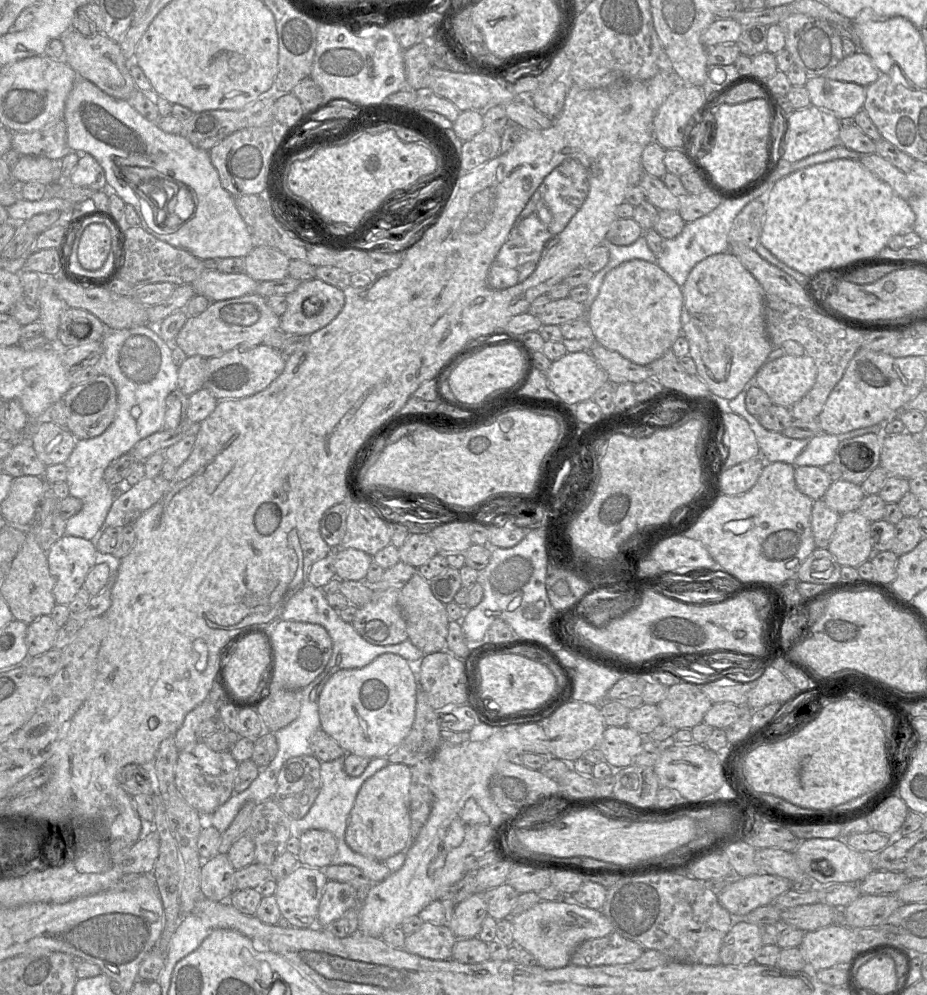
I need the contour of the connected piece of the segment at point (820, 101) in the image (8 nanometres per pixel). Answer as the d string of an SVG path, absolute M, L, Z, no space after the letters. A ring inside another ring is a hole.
M826 76L809 77L804 85L810 97L811 104L832 112L840 121L852 121L854 116L864 106L866 87L854 82L829 79Z

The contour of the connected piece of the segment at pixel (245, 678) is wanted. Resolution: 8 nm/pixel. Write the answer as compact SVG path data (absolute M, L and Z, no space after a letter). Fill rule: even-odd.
M247 634L233 640L224 654L222 682L232 700L244 702L255 689L268 660L264 638Z

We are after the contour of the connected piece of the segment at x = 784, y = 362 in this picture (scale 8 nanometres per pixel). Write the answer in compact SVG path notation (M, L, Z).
M784 355L771 362L766 362L755 376L756 385L770 398L772 404L791 408L800 401L813 387L816 381L817 368L813 359L803 356Z

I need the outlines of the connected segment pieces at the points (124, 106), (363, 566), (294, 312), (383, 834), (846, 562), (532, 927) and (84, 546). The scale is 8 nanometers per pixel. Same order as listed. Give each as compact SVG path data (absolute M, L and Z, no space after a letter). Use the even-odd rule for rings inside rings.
M82 77L76 79L67 97L64 121L67 125L67 146L69 151L85 151L98 161L105 172L107 189L116 193L126 204L134 207L140 217L140 225L147 233L174 247L187 250L201 260L245 257L254 248L250 228L236 208L235 197L222 186L219 174L211 162L209 151L195 147L181 134L164 132L157 126L156 122L147 120L136 111L128 100L114 98ZM134 166L150 167L162 174L162 178L167 178L166 181L184 185L191 191L195 200L195 211L192 217L183 222L175 232L159 234L147 224L135 192L140 194L140 196L146 194L136 188L130 181L130 173L132 171L128 167Z
M355 548L333 550L337 578L340 580L365 580L373 556Z
M318 278L302 281L300 285L291 293L286 295L287 308L279 317L279 329L286 334L299 334L309 336L329 324L341 312L345 304L343 289L332 286Z
M388 763L362 784L356 795L345 831L345 842L352 851L385 862L391 856L408 849L411 845L410 782L410 766L402 763Z
M858 510L840 515L827 547L840 566L857 568L868 560L873 549L871 523Z
M540 901L509 919L512 923L514 944L531 953L535 962L546 969L568 965L572 954L582 942L601 938L613 932L610 921L601 911L573 902Z
M63 535L47 551L57 604L67 605L75 598L87 573L96 565L96 555L95 541L71 535Z

